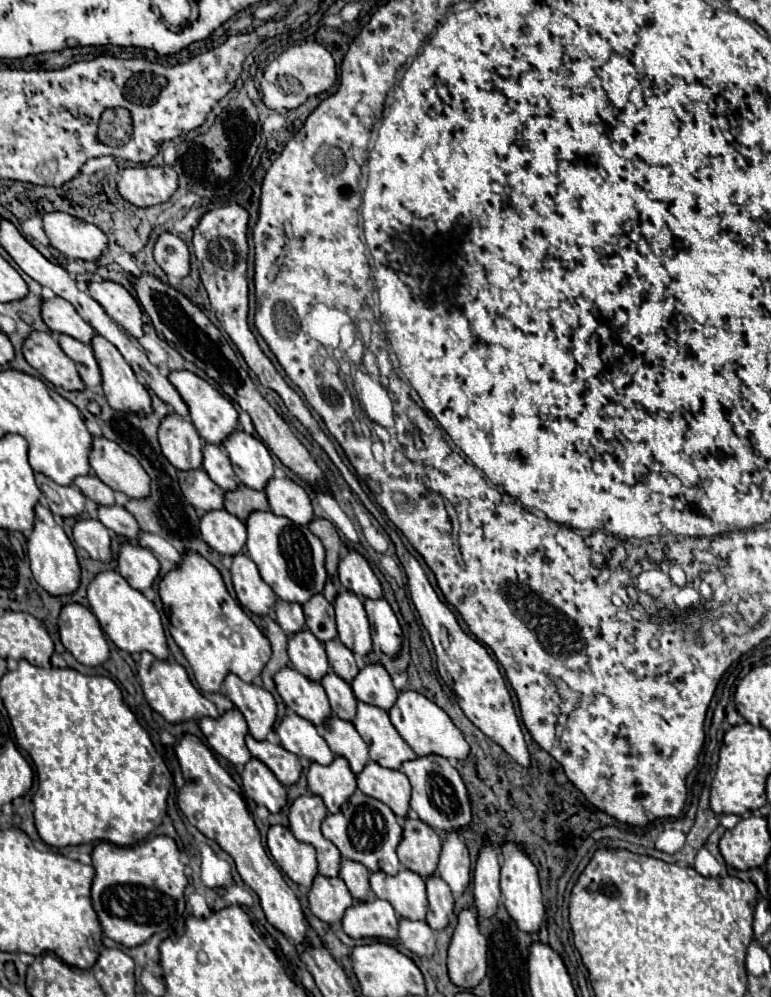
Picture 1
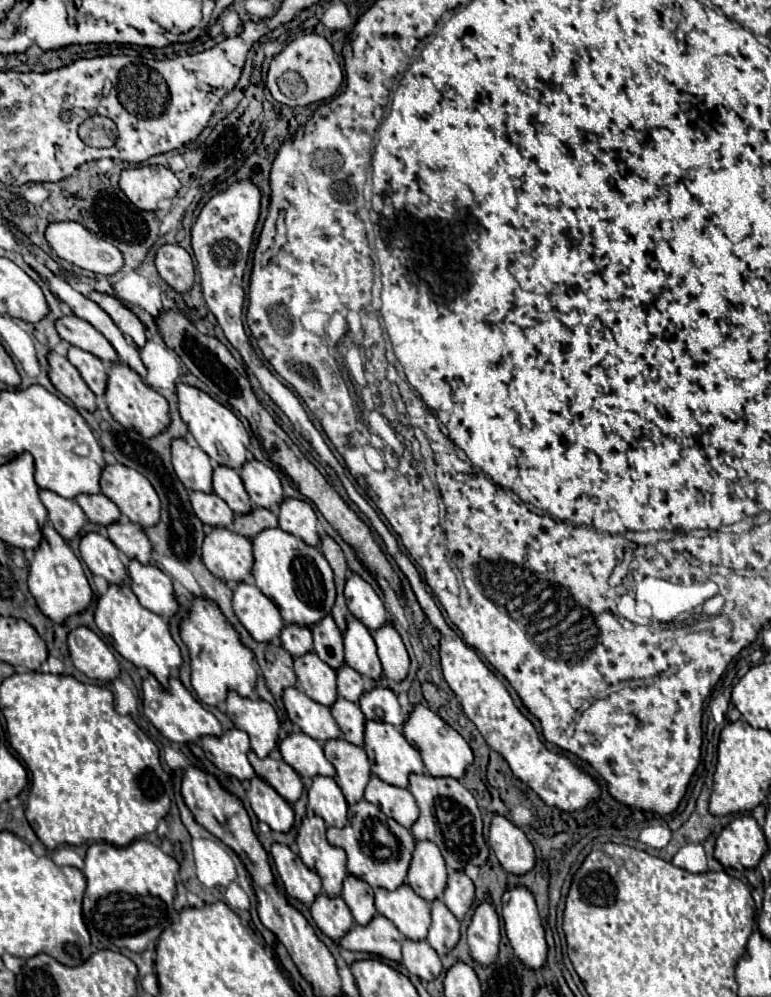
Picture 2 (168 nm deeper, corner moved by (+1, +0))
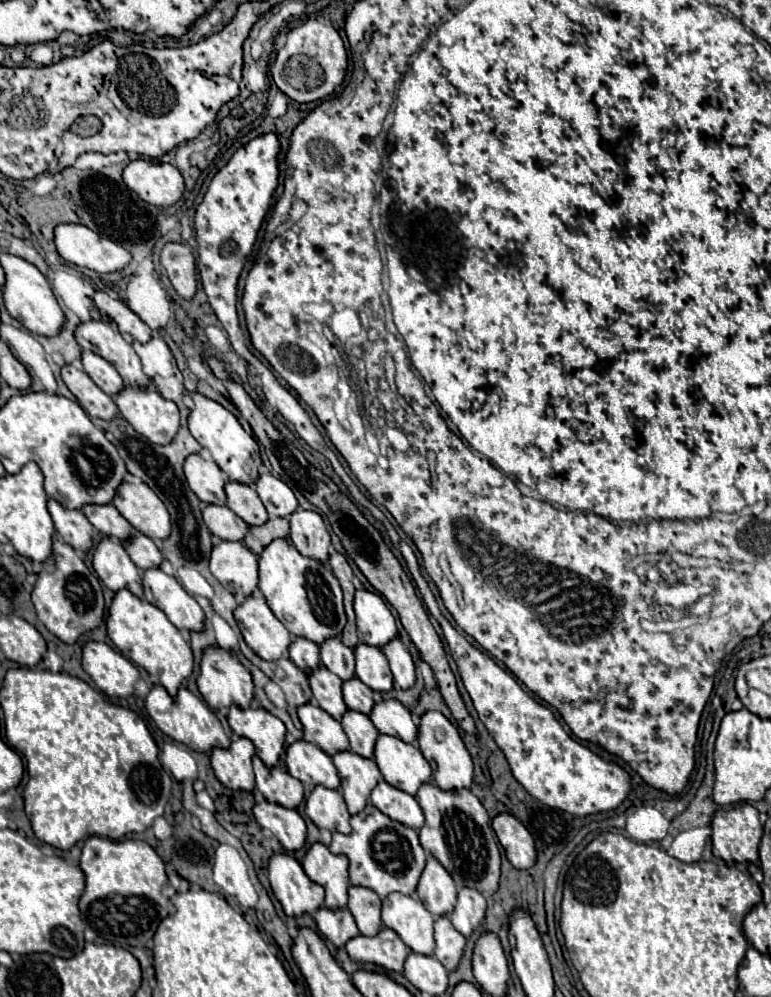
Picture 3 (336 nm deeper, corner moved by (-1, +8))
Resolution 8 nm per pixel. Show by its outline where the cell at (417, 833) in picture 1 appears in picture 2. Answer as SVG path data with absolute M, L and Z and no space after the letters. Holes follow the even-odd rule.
M430 840L416 842L406 882L428 902L442 898L446 888L446 864L436 844Z

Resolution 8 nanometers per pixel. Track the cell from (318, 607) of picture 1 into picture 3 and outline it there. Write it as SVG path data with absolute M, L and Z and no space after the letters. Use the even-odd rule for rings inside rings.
M330 638L320 646L322 664L334 672L342 682L354 678L354 650L344 646L342 640Z

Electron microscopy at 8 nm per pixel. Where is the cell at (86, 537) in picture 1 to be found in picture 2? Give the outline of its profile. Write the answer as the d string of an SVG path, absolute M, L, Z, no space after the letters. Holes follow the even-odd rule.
M88 532L80 540L80 556L92 574L104 576L108 584L122 584L126 578L126 566L120 560L120 550L112 544L110 538Z

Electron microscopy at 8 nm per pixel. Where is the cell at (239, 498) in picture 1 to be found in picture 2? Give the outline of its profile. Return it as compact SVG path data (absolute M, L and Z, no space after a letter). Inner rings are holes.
M254 506L244 516L236 514L232 520L232 530L246 536L246 538L254 538L260 530L274 528L274 526L278 526L278 518L276 518L276 512L270 508L256 508Z

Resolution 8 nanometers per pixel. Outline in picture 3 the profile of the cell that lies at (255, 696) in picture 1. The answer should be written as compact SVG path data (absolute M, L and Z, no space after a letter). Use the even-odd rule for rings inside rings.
M232 706L228 710L228 724L234 734L248 738L256 746L258 758L268 768L274 768L280 762L286 742L286 726L282 724L282 720L278 720L264 708L240 710Z

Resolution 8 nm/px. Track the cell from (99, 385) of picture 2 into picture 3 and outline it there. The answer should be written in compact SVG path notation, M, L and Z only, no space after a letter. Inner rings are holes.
M82 352L82 366L84 372L94 380L94 384L104 390L108 396L116 396L124 388L124 380L116 372L116 368L106 362L102 356L94 352Z

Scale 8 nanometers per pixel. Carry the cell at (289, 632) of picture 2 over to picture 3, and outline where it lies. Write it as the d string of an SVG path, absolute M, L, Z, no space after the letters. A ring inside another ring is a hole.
M294 638L288 656L304 674L310 674L312 670L316 670L320 666L318 644L314 644L306 638Z

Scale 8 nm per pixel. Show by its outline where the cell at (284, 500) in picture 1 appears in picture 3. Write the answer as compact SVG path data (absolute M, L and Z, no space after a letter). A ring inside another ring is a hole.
M296 510L290 516L290 538L302 556L318 562L328 562L330 534L316 512Z

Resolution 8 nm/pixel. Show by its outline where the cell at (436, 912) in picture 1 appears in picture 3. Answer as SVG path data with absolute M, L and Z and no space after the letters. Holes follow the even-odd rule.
M440 916L434 922L434 940L436 940L434 958L440 960L448 972L454 972L462 958L466 938L452 926L448 916Z

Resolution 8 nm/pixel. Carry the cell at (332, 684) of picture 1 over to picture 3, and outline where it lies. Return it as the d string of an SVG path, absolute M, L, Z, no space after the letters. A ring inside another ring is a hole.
M348 710L342 718L342 728L350 740L350 750L362 758L374 758L374 744L378 738L378 730L370 722L366 714Z

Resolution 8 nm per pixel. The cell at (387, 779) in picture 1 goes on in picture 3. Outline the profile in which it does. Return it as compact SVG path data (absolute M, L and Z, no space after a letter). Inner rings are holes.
M380 780L378 786L372 790L370 800L382 814L386 814L388 818L400 824L406 824L408 828L418 830L424 824L424 814L416 798L386 784L384 780Z

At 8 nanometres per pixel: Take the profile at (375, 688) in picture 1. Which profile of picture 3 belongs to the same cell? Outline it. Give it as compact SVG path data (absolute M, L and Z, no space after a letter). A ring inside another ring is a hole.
M384 700L376 704L370 720L380 734L388 734L404 742L414 742L418 736L418 728L412 722L410 710L406 710L398 700Z

